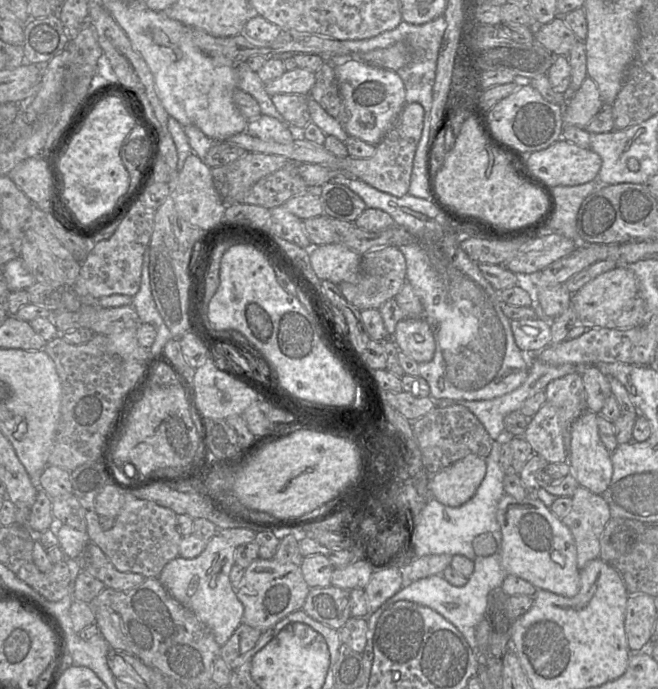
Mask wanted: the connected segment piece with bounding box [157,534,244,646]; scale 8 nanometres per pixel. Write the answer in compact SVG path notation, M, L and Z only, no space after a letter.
M216 534L207 541L205 550L197 557L176 557L169 561L157 577L169 594L192 611L212 632L222 646L243 622L244 608L229 578L234 562L235 547L226 537Z

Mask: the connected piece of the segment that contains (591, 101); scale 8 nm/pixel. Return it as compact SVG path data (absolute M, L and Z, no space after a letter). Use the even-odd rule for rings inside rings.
M587 77L563 108L565 125L585 128L604 104L595 81Z

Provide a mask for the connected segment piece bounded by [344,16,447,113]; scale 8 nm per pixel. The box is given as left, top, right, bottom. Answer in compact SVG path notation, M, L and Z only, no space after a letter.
M443 16L419 25L402 21L393 30L385 31L373 38L344 41L344 48L349 53L363 52L386 48L400 41L406 42L414 50L414 59L408 65L396 71L405 86L406 104L419 103L424 108L425 113L430 113L433 103L433 86L436 78L437 58L446 28L447 22Z

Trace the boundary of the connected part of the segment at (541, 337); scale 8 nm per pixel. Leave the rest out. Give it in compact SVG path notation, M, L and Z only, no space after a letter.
M514 319L511 320L511 329L516 345L529 356L535 356L551 344L548 320Z

